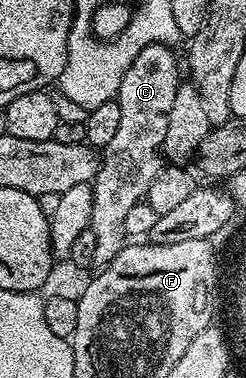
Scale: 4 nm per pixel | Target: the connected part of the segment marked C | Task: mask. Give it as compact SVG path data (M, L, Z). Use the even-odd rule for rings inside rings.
M154 43L141 49L141 53L137 53L133 65L129 65L129 69L125 69L125 73L121 77L117 96L117 101L121 105L121 122L119 122L113 141L109 141L109 145L102 148L99 171L95 174L92 186L93 213L89 230L97 237L97 250L93 252L96 268L106 267L113 261L113 257L117 257L117 253L121 253L121 249L127 246L129 236L125 233L125 217L128 215L129 209L133 209L133 205L146 200L150 183L165 166L162 149L167 118L169 109L173 109L173 97L181 82L181 76L179 76L181 63L180 60L179 63L175 60L175 55L171 51L174 50L166 43Z

